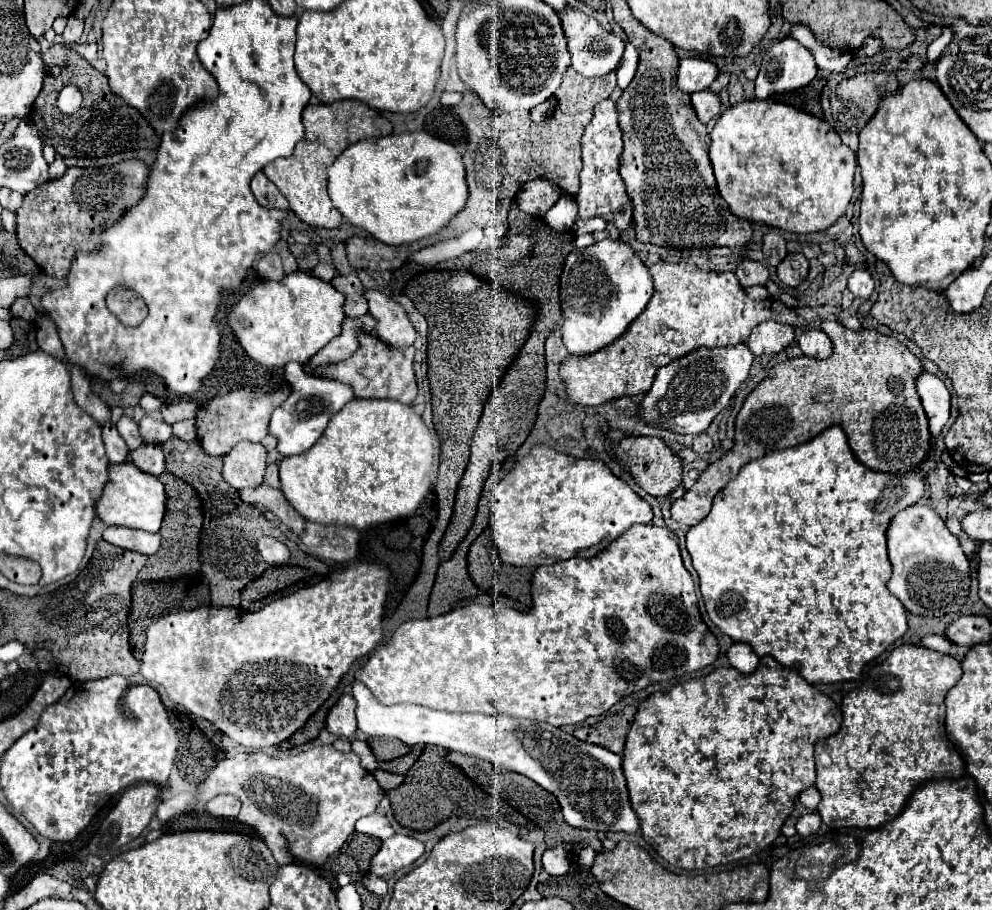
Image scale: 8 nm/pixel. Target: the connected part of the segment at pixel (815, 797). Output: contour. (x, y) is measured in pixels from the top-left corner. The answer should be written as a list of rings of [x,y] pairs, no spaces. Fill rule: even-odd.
[[[816,787],[804,789],[804,791],[800,793],[800,801],[802,801],[802,805],[804,805],[806,809],[814,811],[814,809],[818,807],[818,803],[820,803],[820,793],[818,793],[818,789],[816,789]]]

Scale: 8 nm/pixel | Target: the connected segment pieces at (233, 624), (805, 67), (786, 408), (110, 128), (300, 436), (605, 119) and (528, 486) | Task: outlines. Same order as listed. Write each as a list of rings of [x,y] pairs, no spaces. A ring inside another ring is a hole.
[[[354,563],[342,571],[332,573],[330,577],[322,579],[312,587],[298,589],[296,593],[290,593],[286,597],[278,597],[270,601],[266,607],[262,607],[256,613],[244,610],[241,607],[214,607],[211,605],[200,606],[192,611],[174,611],[164,617],[160,617],[156,623],[152,623],[146,629],[146,641],[144,641],[144,653],[142,653],[142,667],[140,675],[148,681],[160,683],[168,697],[188,709],[192,715],[208,719],[214,723],[224,735],[228,735],[232,741],[250,747],[250,749],[264,749],[264,747],[274,747],[282,741],[286,741],[290,735],[294,735],[306,721],[308,717],[330,697],[330,693],[336,689],[340,683],[342,675],[348,671],[348,667],[358,659],[374,651],[382,643],[382,613],[384,613],[384,601],[386,601],[386,591],[388,591],[388,571],[380,565],[374,563]]]
[[[786,37],[778,43],[774,43],[762,63],[760,63],[760,73],[754,81],[756,85],[756,97],[758,99],[768,99],[776,93],[788,93],[788,91],[796,91],[796,89],[802,89],[806,85],[810,85],[814,81],[818,73],[818,67],[816,67],[816,61],[814,61],[814,55],[810,53],[810,49],[806,49],[800,41],[792,39],[792,37]]]
[[[826,321],[828,329],[826,335],[832,339],[834,353],[826,361],[810,359],[810,357],[796,357],[788,359],[784,363],[778,363],[770,369],[770,375],[746,397],[738,417],[736,417],[736,441],[734,447],[720,457],[718,461],[710,463],[706,471],[700,475],[700,481],[696,481],[682,499],[672,503],[672,519],[684,525],[698,525],[712,507],[712,499],[716,493],[720,493],[752,459],[758,459],[770,451],[794,447],[798,443],[806,443],[814,439],[818,433],[828,429],[830,425],[838,425],[844,429],[850,449],[856,455],[856,459],[866,465],[872,471],[878,473],[910,473],[918,465],[926,461],[926,455],[930,451],[930,429],[928,429],[928,417],[922,409],[920,397],[914,389],[918,371],[922,371],[920,359],[898,339],[878,333],[876,329],[846,329],[838,321]]]
[[[54,43],[48,51],[42,53],[46,65],[60,65],[60,77],[46,75],[42,91],[34,101],[30,119],[46,135],[46,145],[52,145],[62,157],[82,157],[82,159],[100,159],[106,155],[132,151],[132,149],[158,149],[160,137],[150,127],[150,123],[130,107],[122,97],[112,93],[104,73],[96,71],[86,59],[82,59],[74,49]],[[64,85],[76,85],[84,93],[82,107],[74,115],[64,115],[56,107],[56,97]]]
[[[288,363],[286,365],[286,381],[290,383],[292,393],[272,413],[272,421],[270,421],[270,433],[278,439],[278,451],[284,457],[308,451],[320,439],[320,435],[324,433],[332,415],[336,415],[348,401],[354,399],[354,391],[348,383],[306,375],[302,371],[300,363]]]
[[[606,99],[594,107],[594,117],[582,137],[582,171],[580,171],[580,191],[576,195],[578,219],[602,217],[614,223],[618,231],[626,231],[632,223],[634,205],[626,193],[626,185],[620,177],[620,155],[622,155],[622,131],[616,119],[616,105]]]
[[[534,451],[518,459],[514,469],[510,469],[508,475],[496,483],[490,497],[490,509],[490,527],[500,559],[516,567],[552,565],[556,561],[582,555],[584,551],[584,557],[590,557],[592,549],[604,549],[606,543],[614,541],[632,525],[652,521],[652,507],[638,497],[628,483],[618,479],[602,461],[576,459],[556,451]]]

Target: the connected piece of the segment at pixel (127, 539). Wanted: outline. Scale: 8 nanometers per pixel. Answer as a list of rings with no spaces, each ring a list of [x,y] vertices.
[[[106,527],[104,529],[104,539],[116,547],[138,551],[144,555],[154,555],[160,547],[160,535],[158,533],[148,533],[148,531],[138,531],[130,527]]]

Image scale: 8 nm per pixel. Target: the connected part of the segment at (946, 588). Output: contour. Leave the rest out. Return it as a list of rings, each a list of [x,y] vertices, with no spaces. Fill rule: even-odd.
[[[910,505],[898,511],[886,531],[888,557],[892,563],[892,577],[888,589],[898,597],[912,615],[942,617],[958,611],[970,591],[968,557],[960,541],[948,531],[942,517],[928,505]]]

